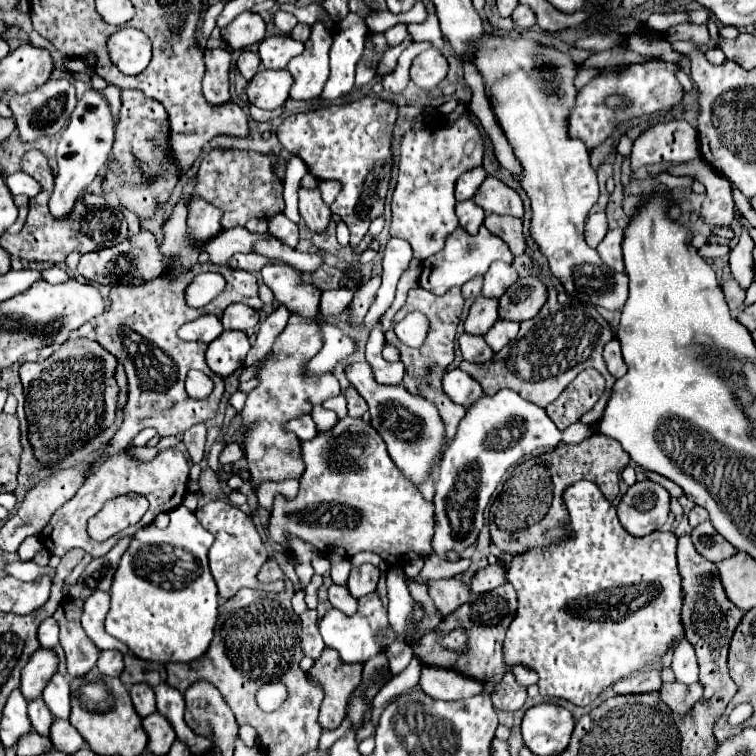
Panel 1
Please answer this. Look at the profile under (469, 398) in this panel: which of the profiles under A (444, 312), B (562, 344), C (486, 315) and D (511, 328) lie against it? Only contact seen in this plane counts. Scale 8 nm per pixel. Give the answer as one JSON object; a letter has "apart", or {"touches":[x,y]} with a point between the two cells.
{"A":{"touches":[447,395]},"B":{"touches":[474,379]},"C":"apart","D":"apart"}

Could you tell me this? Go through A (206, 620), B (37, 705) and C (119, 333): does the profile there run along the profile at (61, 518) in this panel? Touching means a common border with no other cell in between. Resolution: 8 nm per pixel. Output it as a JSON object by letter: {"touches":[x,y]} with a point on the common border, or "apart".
{"A":{"touches":[141,528]},"B":"apart","C":{"touches":[108,458]}}

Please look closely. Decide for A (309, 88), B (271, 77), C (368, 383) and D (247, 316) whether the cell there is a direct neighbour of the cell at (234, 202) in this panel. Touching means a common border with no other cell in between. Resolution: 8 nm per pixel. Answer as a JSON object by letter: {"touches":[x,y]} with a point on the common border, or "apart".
{"A":"apart","B":"apart","C":"apart","D":"apart"}

